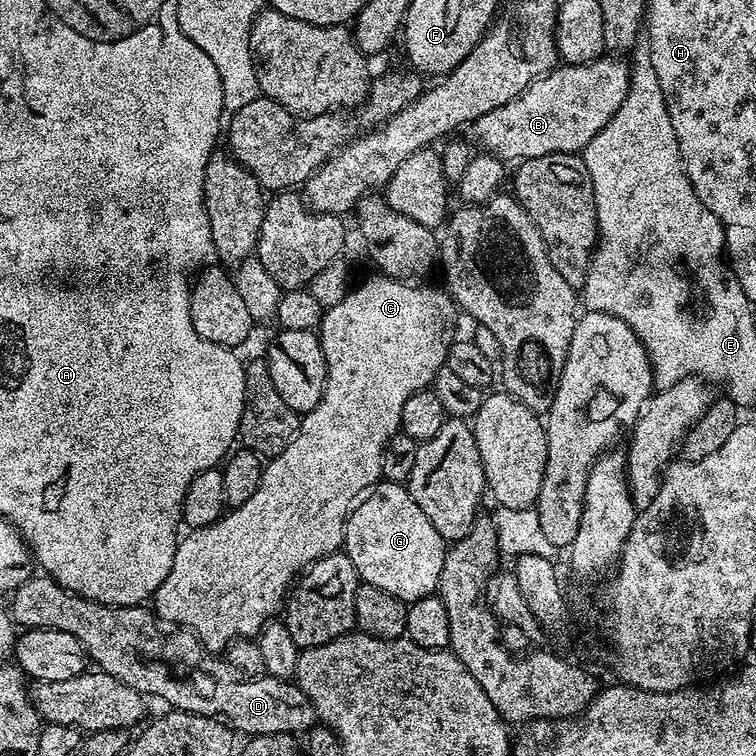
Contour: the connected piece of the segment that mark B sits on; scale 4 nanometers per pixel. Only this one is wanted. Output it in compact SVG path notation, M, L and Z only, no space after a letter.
M608 54L601 55L599 60L568 62L563 66L557 66L548 75L533 81L512 101L472 121L468 126L469 141L483 153L497 156L505 162L542 158L551 152L583 153L590 140L613 120L614 114L618 113L618 108L626 98L628 87L631 85L631 72L627 59L613 58Z

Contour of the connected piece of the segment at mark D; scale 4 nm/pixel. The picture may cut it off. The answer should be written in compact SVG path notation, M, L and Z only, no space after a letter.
M33 574L29 580L24 582L22 586L18 586L16 591L11 593L10 611L12 613L13 621L15 621L21 629L53 628L54 630L62 630L66 634L74 634L74 638L78 638L78 642L82 642L82 646L84 647L89 661L91 661L99 671L110 674L114 678L118 678L123 684L130 686L134 691L143 694L145 697L151 698L151 696L157 696L158 699L165 700L165 702L168 703L167 707L169 709L177 712L193 712L198 716L222 718L224 723L237 733L241 734L241 732L245 732L245 737L251 738L258 735L278 735L280 732L304 734L307 733L309 728L317 723L316 710L310 702L310 698L306 698L304 691L302 691L295 682L292 680L279 680L278 678L274 678L267 674L255 678L239 676L239 674L229 666L227 659L221 658L217 653L209 652L208 649L204 647L204 643L196 637L195 632L182 628L179 624L172 624L168 620L161 620L151 607L133 606L131 608L116 608L113 604L99 604L93 600L82 598L70 590L66 590L58 583L58 581L52 579L52 577L47 574Z

